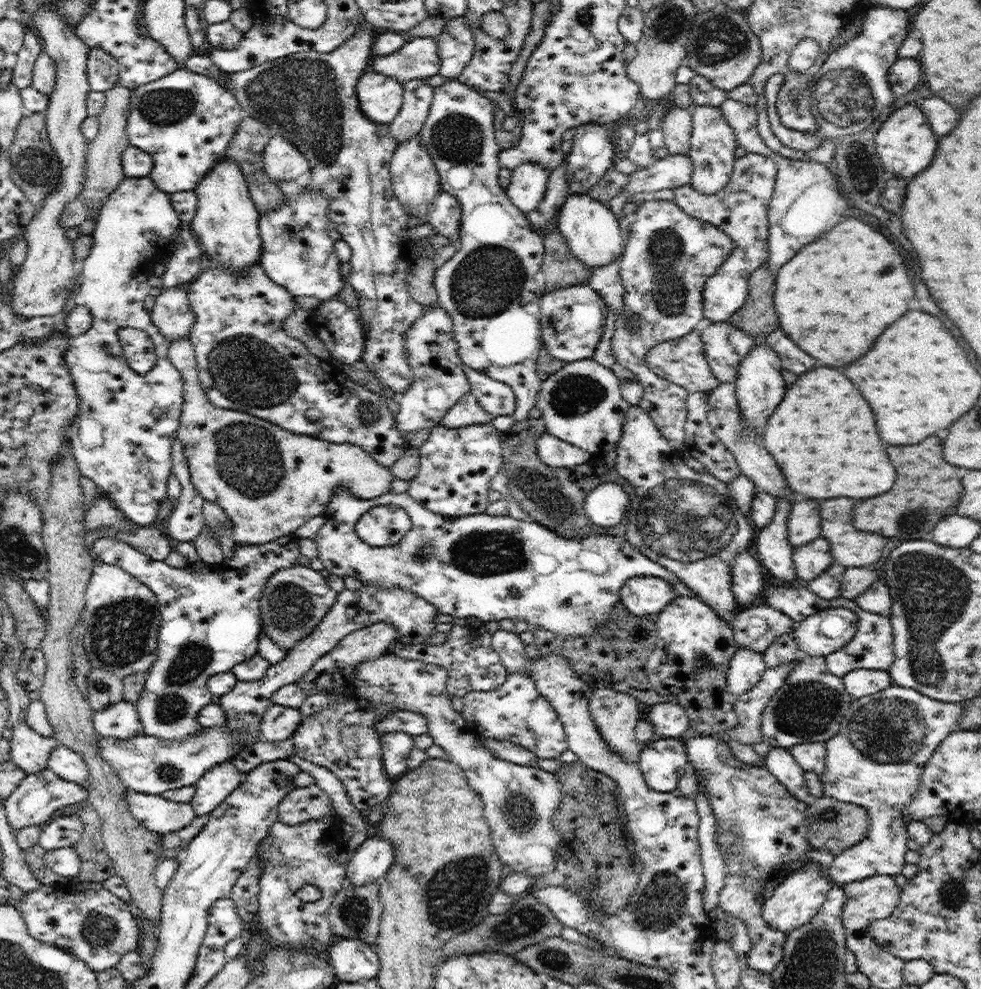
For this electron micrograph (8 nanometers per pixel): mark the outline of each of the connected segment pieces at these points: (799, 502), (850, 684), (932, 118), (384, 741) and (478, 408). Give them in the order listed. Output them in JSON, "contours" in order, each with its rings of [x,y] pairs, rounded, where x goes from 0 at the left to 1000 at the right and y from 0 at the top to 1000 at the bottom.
{"contours":[[[[812,504],[803,522],[803,547],[813,554],[837,541],[836,512],[828,506]]],[[[871,676],[857,687],[864,701],[873,707],[899,700],[910,693],[906,678],[895,676]]],[[[956,97],[942,99],[937,107],[944,114],[944,119],[954,138],[964,138],[966,133],[970,133],[977,127],[979,115],[964,101],[960,101]]],[[[397,740],[387,744],[390,771],[396,785],[402,789],[415,781],[416,763],[422,755],[422,747],[412,740]]],[[[477,396],[457,415],[448,430],[467,434],[473,431],[493,430],[499,428],[504,420],[490,407],[490,403]]]]}

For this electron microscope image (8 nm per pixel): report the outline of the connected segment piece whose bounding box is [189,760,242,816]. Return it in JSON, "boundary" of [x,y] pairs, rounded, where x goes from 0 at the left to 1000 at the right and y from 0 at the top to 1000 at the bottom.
{"boundary":[[[234,769],[213,777],[200,791],[198,805],[194,808],[200,825],[214,823],[247,790],[245,778]]]}

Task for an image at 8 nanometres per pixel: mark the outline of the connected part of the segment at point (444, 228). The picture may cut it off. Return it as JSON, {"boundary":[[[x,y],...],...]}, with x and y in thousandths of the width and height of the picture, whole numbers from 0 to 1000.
{"boundary":[[[453,191],[444,197],[444,203],[438,207],[434,224],[440,226],[446,237],[453,238],[467,247],[469,243],[470,208],[465,199]]]}

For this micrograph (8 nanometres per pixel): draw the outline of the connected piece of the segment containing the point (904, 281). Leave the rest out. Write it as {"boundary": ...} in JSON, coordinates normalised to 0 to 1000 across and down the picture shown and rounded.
{"boundary":[[[864,220],[848,235],[838,237],[828,247],[813,253],[813,257],[793,275],[791,281],[791,315],[801,338],[826,360],[844,370],[860,370],[881,360],[893,342],[926,313],[926,303],[932,299],[932,289],[926,279],[922,261],[911,247],[883,224]]]}

